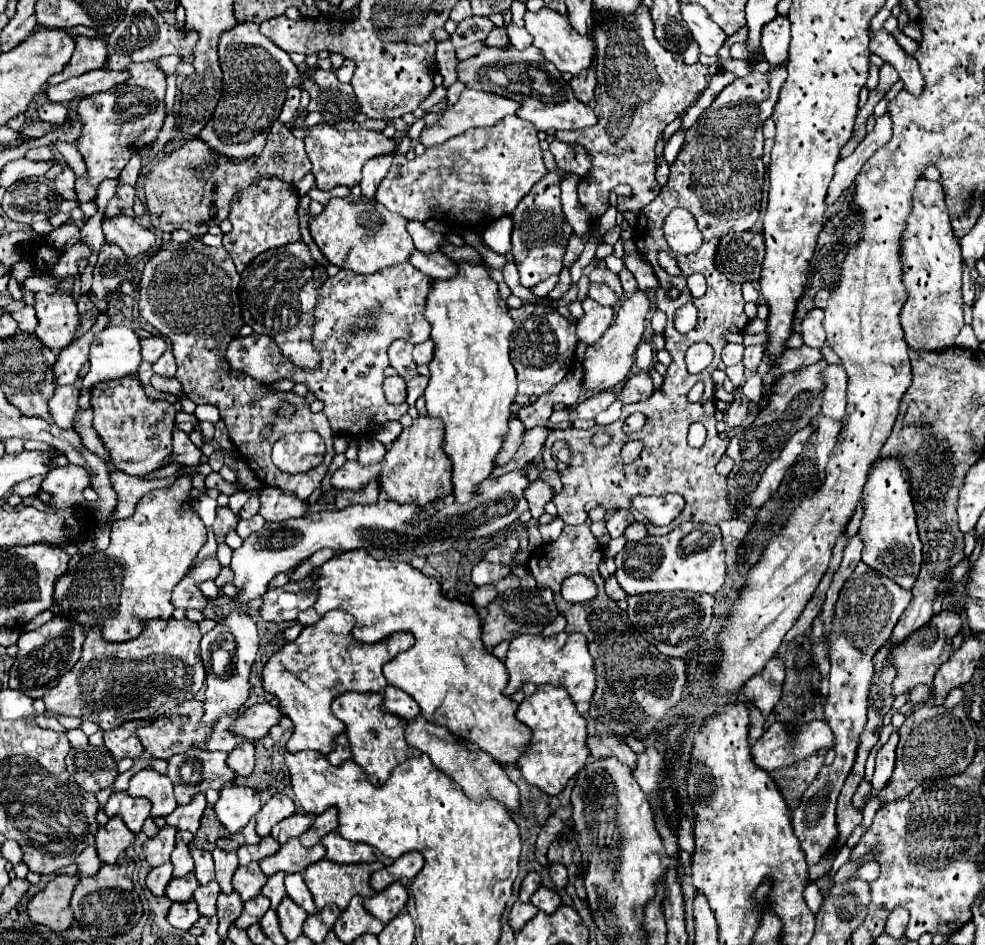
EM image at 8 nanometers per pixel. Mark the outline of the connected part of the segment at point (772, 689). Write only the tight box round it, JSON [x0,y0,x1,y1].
[742,657,784,717]

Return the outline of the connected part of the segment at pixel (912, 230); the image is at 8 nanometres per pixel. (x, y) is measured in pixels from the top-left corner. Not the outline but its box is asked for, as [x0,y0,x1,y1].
[900,179,964,351]

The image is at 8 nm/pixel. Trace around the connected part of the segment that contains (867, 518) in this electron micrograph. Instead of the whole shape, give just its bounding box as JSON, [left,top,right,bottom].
[860,457,922,589]

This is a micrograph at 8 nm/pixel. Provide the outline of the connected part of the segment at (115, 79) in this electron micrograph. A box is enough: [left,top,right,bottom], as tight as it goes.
[48,67,128,103]

